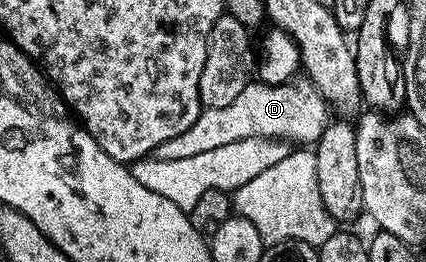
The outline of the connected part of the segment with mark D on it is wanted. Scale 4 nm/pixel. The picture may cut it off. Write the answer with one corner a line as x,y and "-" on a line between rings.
295,77
280,85
252,81
233,99
232,105
202,110
184,133
156,148
153,158
181,161
183,157
196,157
199,153
208,153
208,149
220,149
220,145
232,145
232,141
244,141
248,137
281,139
291,145
314,145
320,133
324,133
327,122
328,105
310,79

